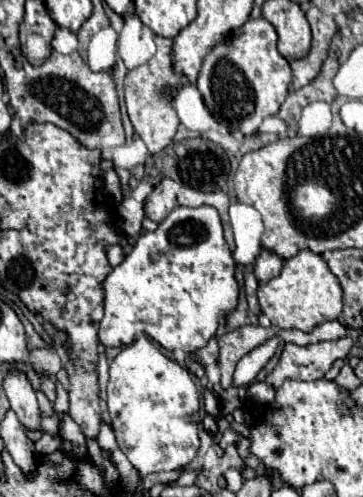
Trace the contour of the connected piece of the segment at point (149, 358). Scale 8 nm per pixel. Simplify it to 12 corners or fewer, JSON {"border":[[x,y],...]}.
{"border":[[140,336],[110,366],[108,412],[144,478],[198,452],[200,394]]}

